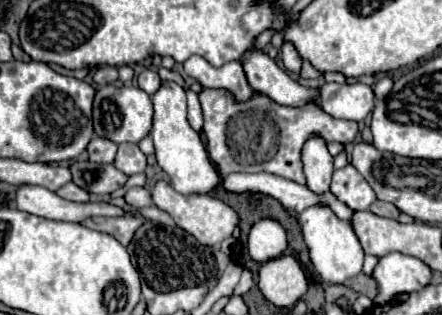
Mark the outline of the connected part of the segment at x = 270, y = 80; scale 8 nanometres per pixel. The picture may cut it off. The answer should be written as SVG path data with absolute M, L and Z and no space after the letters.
M250 47L248 51L244 51L240 61L244 65L250 87L268 95L272 101L280 105L304 105L306 101L316 99L318 89L302 87L300 83L292 81L262 49Z

